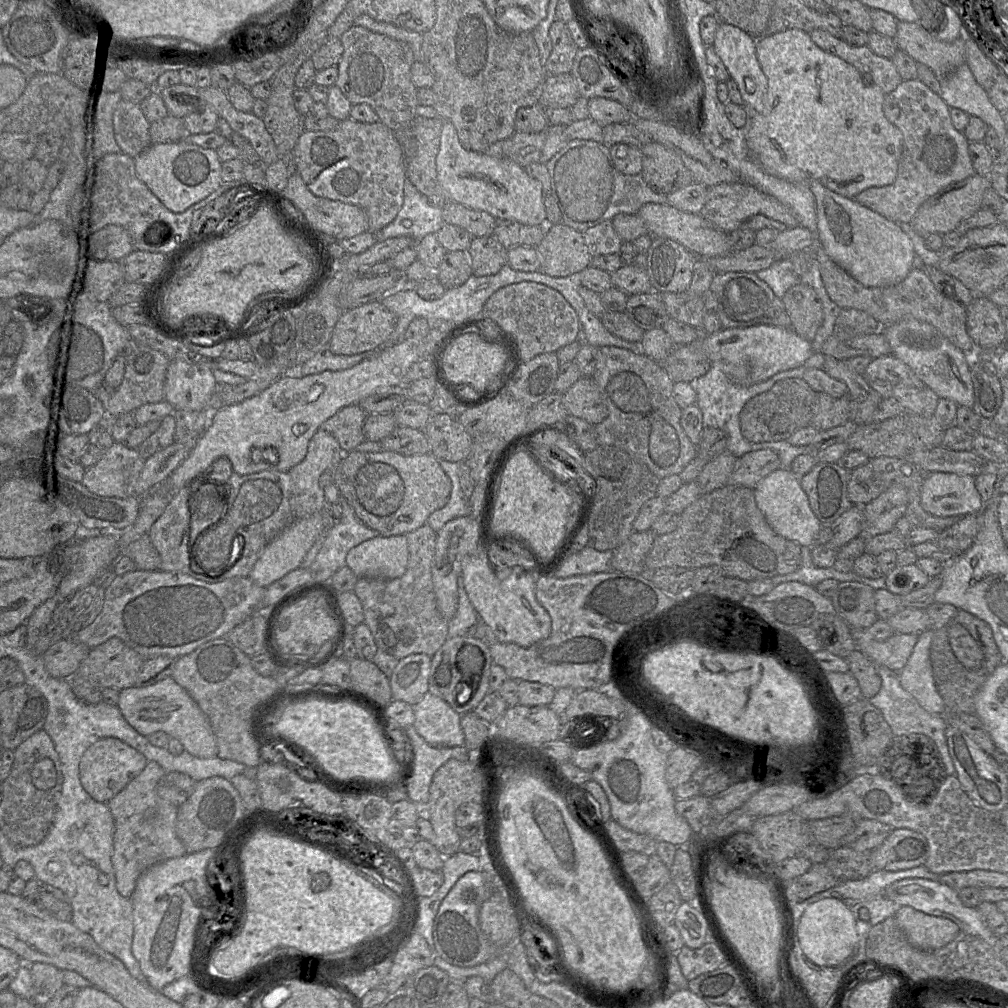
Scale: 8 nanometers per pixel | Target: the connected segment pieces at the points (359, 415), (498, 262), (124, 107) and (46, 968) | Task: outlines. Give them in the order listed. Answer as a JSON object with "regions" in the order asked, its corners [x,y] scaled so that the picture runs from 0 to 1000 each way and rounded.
{"regions":[[[[349,401],[337,406],[317,425],[333,435],[340,448],[347,448],[363,437],[360,423],[364,413],[356,401]]],[[[488,233],[469,236],[463,248],[469,272],[493,272],[503,262],[503,250],[504,247]]],[[[120,98],[112,112],[113,134],[120,151],[133,157],[148,146],[149,123],[139,103]]],[[[45,955],[27,957],[30,959],[33,974],[31,993],[43,999],[63,977],[62,962]]]]}

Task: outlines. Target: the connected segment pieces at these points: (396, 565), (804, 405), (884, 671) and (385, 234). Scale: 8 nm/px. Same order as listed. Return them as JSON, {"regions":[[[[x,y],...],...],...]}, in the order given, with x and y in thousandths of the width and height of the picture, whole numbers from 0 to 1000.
{"regions":[[[[403,531],[374,532],[346,546],[343,561],[355,573],[396,573],[404,565]]],[[[780,375],[768,381],[762,388],[755,390],[738,402],[734,410],[734,428],[738,436],[744,439],[780,438],[790,428],[805,422],[810,411],[810,400],[813,391],[794,375]]],[[[870,661],[875,679],[872,687],[862,696],[874,705],[887,730],[902,728],[917,728],[925,733],[931,743],[933,752],[938,760],[939,770],[947,769],[948,764],[941,748],[938,724],[938,714],[935,709],[926,709],[917,704],[910,694],[898,686],[892,676],[892,668],[878,661]]],[[[403,177],[397,209],[388,221],[372,232],[375,237],[405,234],[411,243],[424,232],[433,232],[439,222],[438,207],[427,203],[423,195]]]]}

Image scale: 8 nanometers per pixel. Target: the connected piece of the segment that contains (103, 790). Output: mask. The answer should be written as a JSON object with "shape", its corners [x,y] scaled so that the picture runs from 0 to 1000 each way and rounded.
{"shape":[[[104,731],[85,743],[78,757],[78,771],[83,784],[96,796],[106,797],[132,774],[146,759],[147,754],[122,735]]]}

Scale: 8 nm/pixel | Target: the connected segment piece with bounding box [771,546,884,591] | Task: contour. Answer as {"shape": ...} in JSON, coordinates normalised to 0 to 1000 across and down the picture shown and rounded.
{"shape":[[[798,542],[795,544],[795,560],[793,564],[783,569],[772,570],[765,573],[768,581],[779,577],[791,576],[806,582],[809,582],[819,574],[827,574],[832,578],[840,576],[853,577],[861,580],[867,586],[877,583],[877,572],[862,574],[852,571],[847,566],[837,568],[830,566],[827,563],[813,563],[809,562],[806,557],[806,544]]]}

